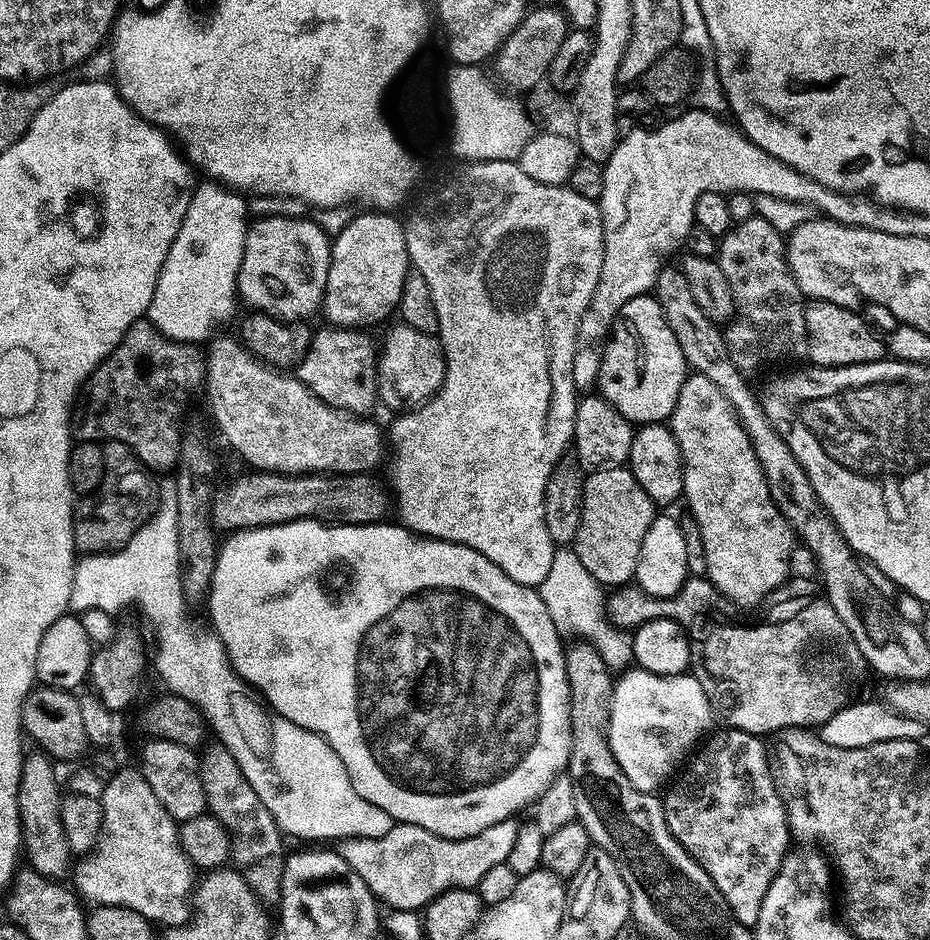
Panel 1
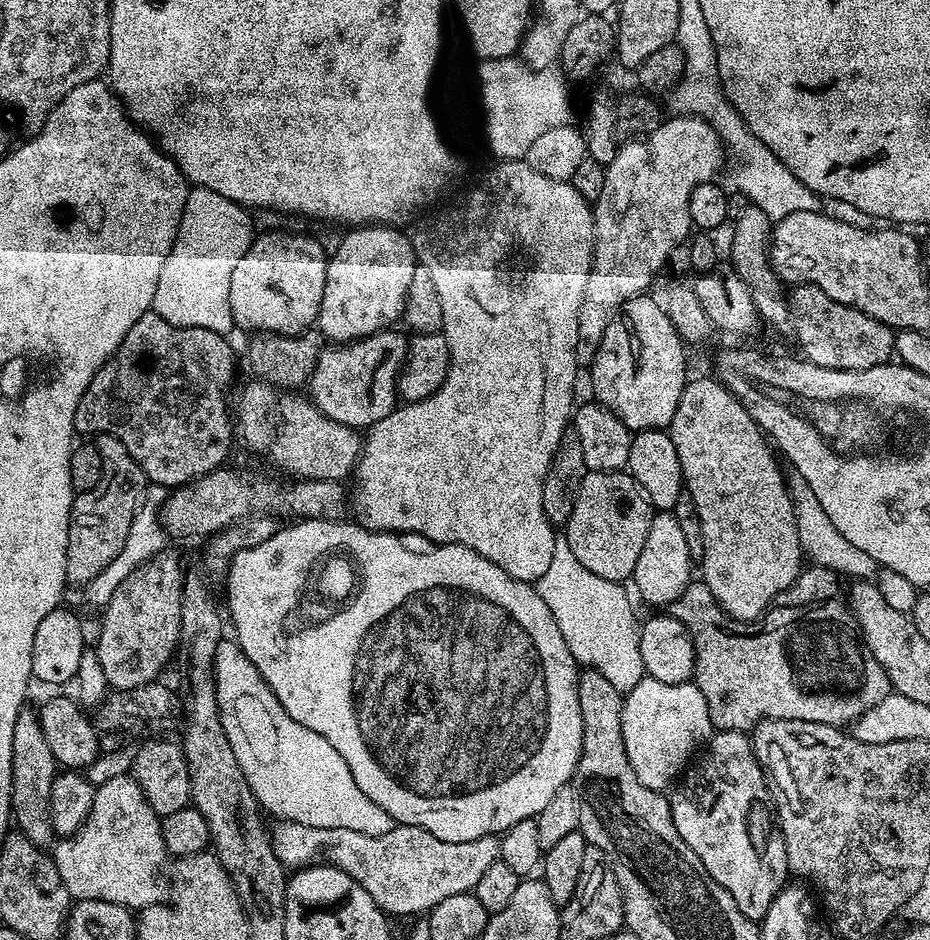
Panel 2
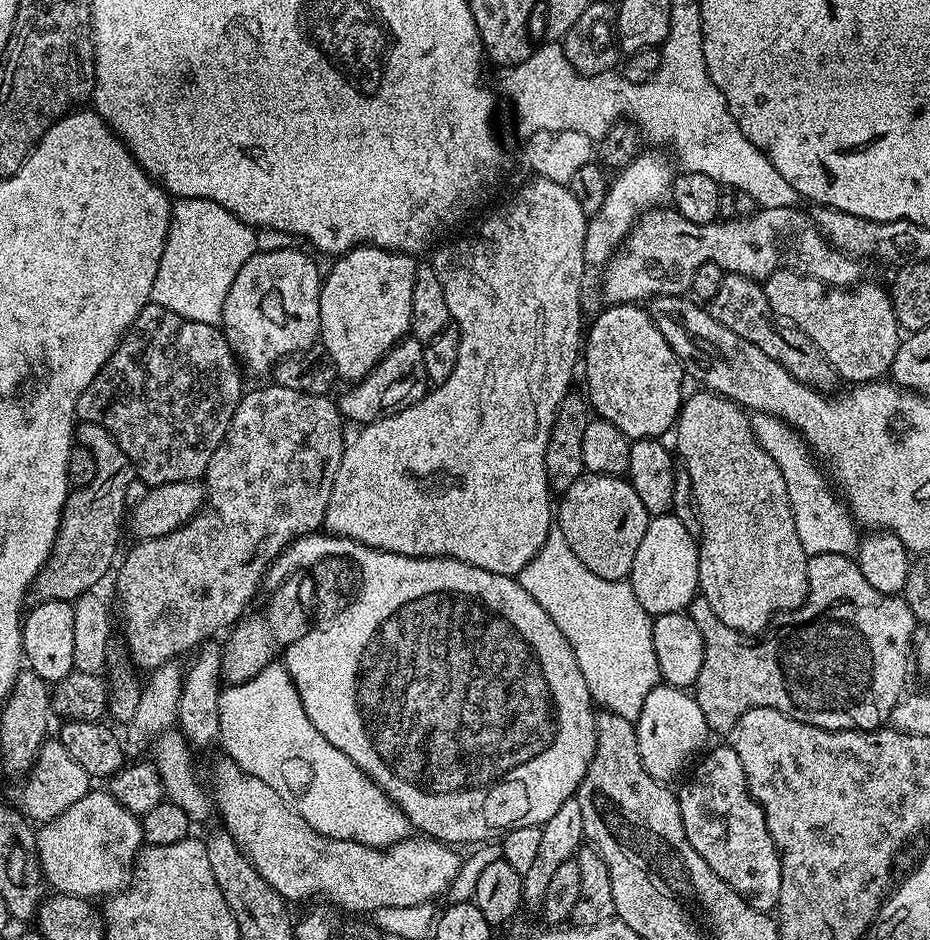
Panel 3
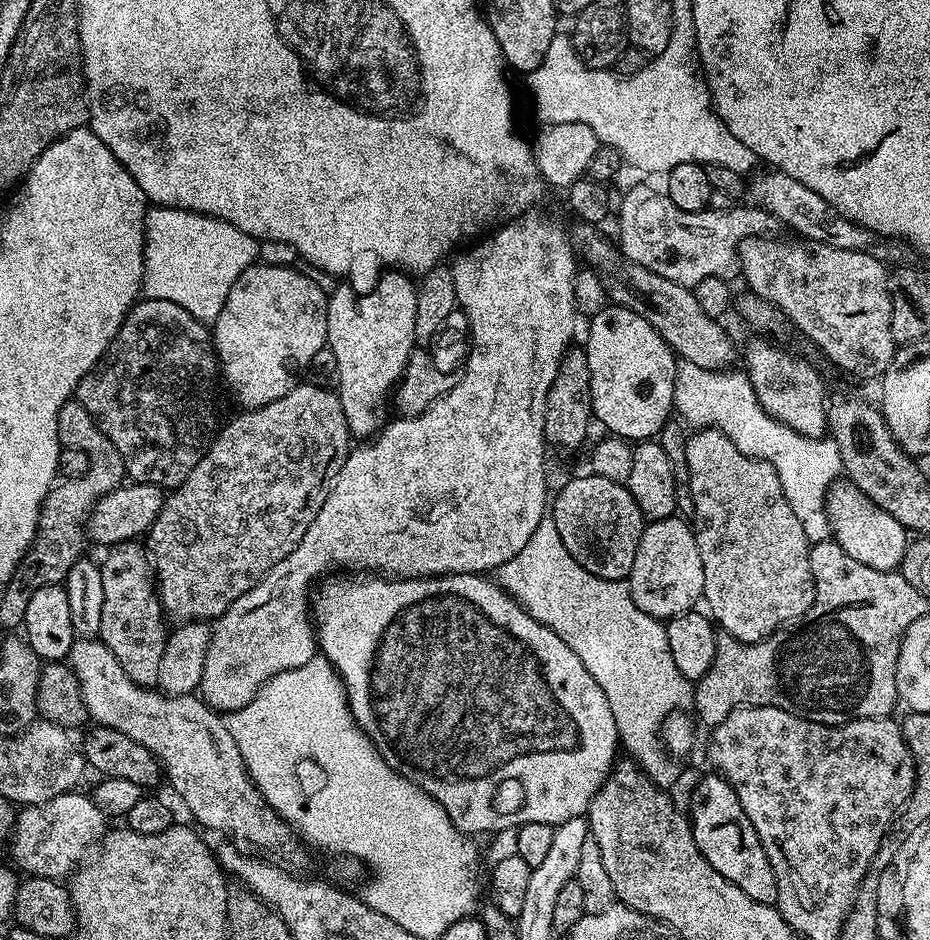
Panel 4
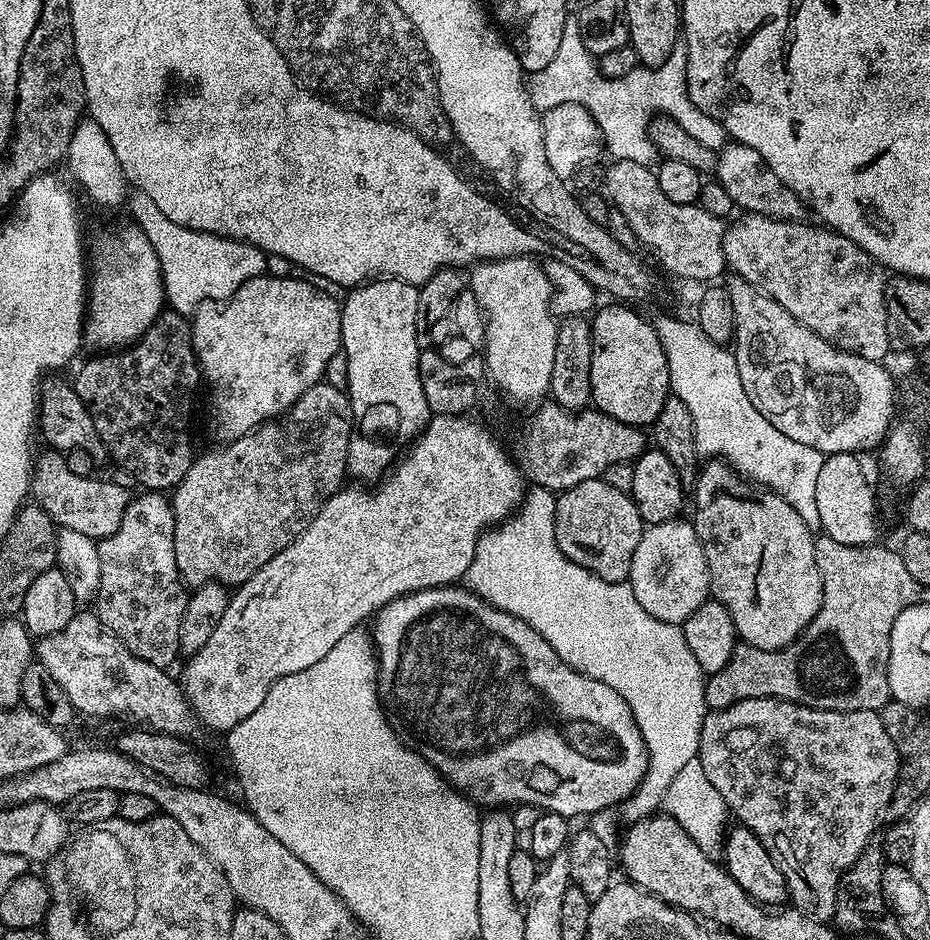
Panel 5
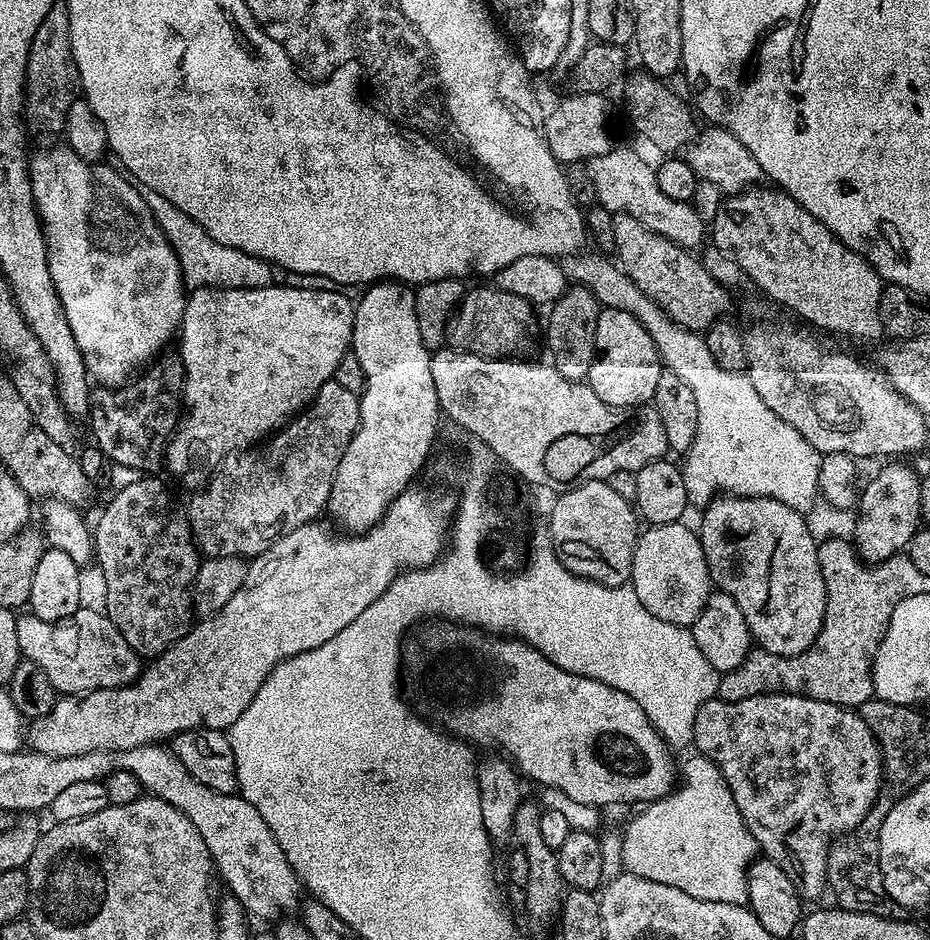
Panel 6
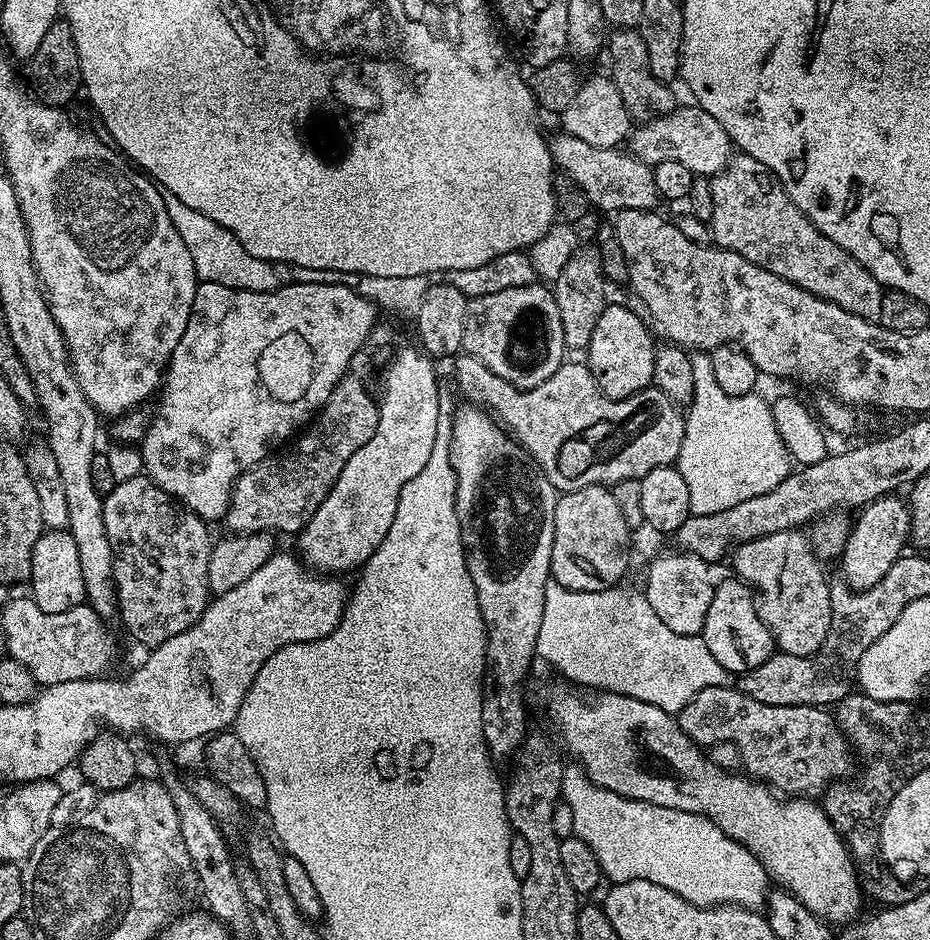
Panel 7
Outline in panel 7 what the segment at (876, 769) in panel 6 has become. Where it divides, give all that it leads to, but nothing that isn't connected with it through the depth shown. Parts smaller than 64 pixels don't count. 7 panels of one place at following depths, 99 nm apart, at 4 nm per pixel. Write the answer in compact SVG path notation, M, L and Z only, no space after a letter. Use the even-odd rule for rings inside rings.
M706 686L706 690L698 690L698 694L694 694L694 698L690 698L690 702L686 702L686 706L682 706L682 710L678 714L680 721L680 729L691 738L695 744L701 746L713 746L718 743L732 743L737 748L742 757L742 768L749 777L755 778L757 781L763 782L769 788L777 793L783 794L788 798L820 798L827 793L833 784L843 781L849 775L848 771L854 768L854 749L845 738L844 732L836 724L836 717L827 707L817 706L815 704L795 704L794 706L770 706L766 702L758 702L754 698L750 698L745 692L741 692L736 686Z

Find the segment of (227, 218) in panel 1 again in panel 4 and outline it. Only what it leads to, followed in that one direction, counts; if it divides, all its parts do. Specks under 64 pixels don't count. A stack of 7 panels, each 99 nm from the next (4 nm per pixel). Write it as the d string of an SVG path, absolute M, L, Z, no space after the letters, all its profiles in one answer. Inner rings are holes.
M149 207L144 219L143 295L149 300L174 302L174 306L182 306L182 310L186 310L186 314L194 314L194 318L214 322L218 314L222 314L222 306L226 306L226 298L230 298L234 282L242 278L251 264L257 263L256 248L256 239L225 220L185 208Z

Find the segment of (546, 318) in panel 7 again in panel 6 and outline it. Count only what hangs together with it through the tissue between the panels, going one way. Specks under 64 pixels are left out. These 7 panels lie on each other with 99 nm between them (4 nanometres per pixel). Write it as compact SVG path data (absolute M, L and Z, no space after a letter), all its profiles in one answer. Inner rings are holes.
M495 287L476 288L465 291L449 327L447 339L461 352L475 352L489 358L512 354L524 340L532 324L533 305L521 296L511 296ZM453 340L453 341L452 341Z

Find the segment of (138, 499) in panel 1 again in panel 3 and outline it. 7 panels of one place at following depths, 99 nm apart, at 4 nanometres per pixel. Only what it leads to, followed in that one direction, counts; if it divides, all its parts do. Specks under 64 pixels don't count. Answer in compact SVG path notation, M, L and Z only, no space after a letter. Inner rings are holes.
M77 423L74 436L79 447L88 448L90 454L94 454L94 462L98 462L98 474L94 474L94 482L90 482L90 486L69 491L68 501L64 504L64 513L60 515L60 529L52 553L32 583L31 591L34 596L36 592L37 601L75 602L82 593L93 591L97 587L95 584L108 571L109 573L113 571L114 561L117 559L120 522L126 518L126 505L130 500L128 487L134 478L132 463L114 437L102 426Z

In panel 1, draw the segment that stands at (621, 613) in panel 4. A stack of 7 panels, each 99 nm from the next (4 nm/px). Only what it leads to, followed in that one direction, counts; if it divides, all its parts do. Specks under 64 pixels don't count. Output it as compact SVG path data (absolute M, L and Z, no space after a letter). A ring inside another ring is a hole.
M560 546L553 551L550 570L546 578L542 578L538 591L560 633L574 632L578 635L575 637L581 641L593 644L610 670L624 670L633 663L631 635L627 631L613 628L609 623L606 617L605 589L592 577L590 570L582 566L578 554L571 547Z

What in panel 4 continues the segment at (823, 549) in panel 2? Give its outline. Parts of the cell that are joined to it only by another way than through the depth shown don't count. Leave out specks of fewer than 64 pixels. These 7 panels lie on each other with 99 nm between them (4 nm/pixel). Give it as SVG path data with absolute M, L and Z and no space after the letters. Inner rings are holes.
M677 363L674 408L678 416L680 412L679 419L685 425L693 424L691 427L696 430L716 428L726 434L742 454L770 462L778 474L778 482L782 482L786 502L790 502L809 543L829 539L831 529L825 510L826 494L843 473L838 444L830 436L800 435L775 420L760 404L745 373L732 371Z

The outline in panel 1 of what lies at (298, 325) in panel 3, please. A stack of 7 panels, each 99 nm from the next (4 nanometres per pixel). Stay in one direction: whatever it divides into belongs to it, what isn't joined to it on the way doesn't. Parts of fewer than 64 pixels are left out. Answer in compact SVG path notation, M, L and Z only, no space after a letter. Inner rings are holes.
M300 216L253 219L248 225L236 287L249 309L263 310L283 321L300 322L323 305L331 257L330 236L312 220Z

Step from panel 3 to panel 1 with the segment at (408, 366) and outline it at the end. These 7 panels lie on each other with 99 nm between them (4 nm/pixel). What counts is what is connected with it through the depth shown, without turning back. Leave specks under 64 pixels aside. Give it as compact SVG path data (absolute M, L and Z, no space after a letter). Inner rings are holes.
M324 326L321 332L313 331L311 347L295 365L294 375L315 396L322 398L322 402L347 412L364 414L376 400L376 352L360 332L363 331L348 326Z

